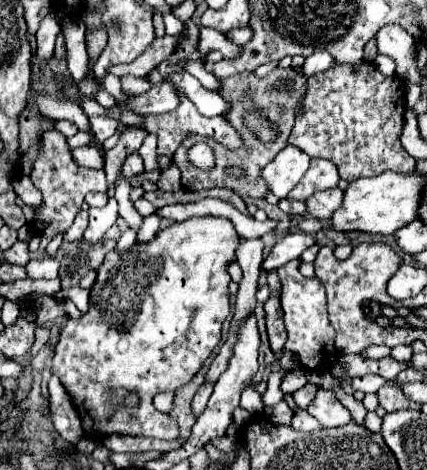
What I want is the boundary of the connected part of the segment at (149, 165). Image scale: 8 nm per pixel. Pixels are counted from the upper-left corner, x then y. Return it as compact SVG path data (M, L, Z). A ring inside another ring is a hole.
M147 134L144 139L141 148L139 149L139 153L144 161L144 169L145 171L151 171L154 169L158 169L157 164L157 136L154 134Z

